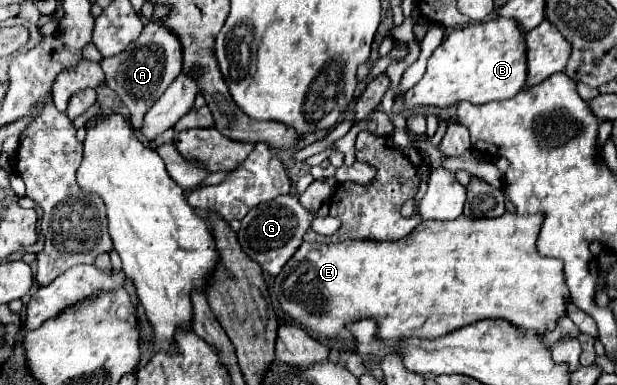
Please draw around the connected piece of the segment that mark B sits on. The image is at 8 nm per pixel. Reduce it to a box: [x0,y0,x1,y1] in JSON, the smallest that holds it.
[405,17,527,109]

